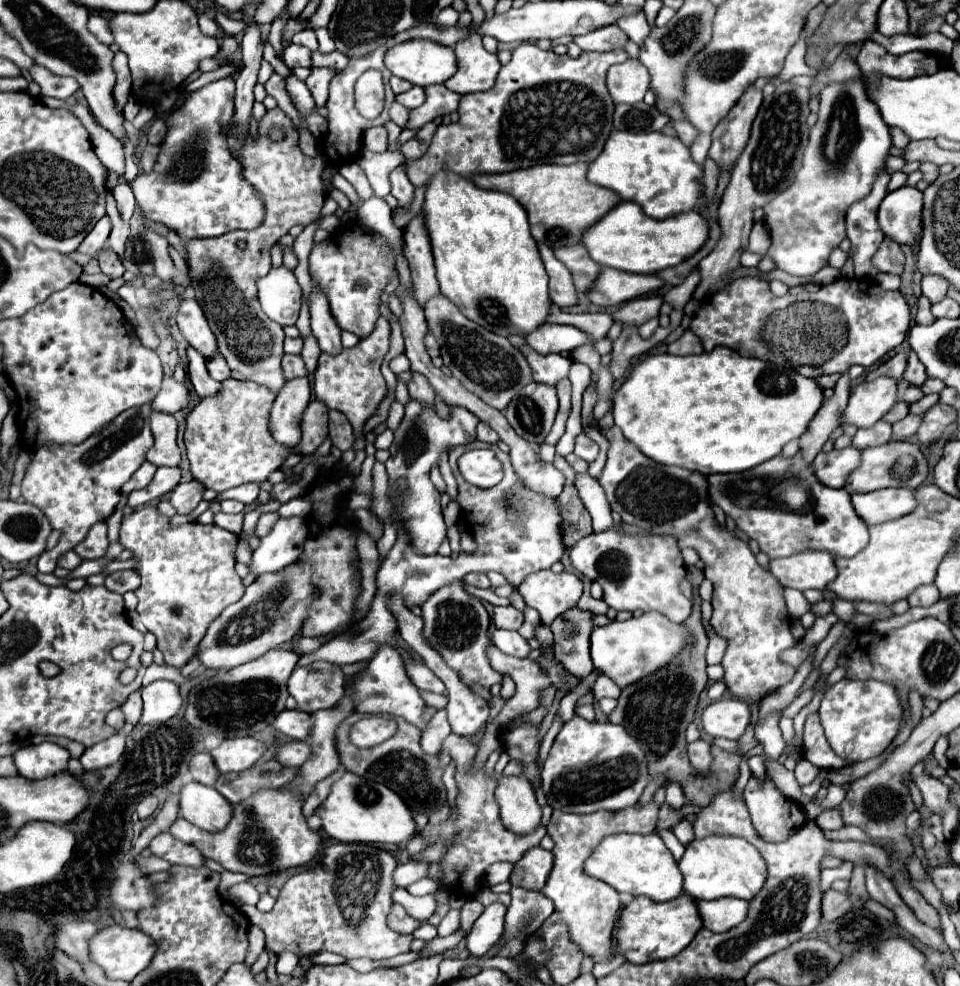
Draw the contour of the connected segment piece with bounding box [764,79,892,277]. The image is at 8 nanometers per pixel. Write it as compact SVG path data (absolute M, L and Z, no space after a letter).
M852 79L822 89L820 113L816 125L810 131L810 143L804 151L804 165L798 171L796 181L786 191L778 193L764 207L772 239L768 255L776 261L778 269L796 277L810 277L828 265L832 247L840 245L840 241L846 237L844 217L848 207L870 193L872 181L886 167L890 145L892 145L890 129L888 125L884 125L884 119L880 117L880 109L876 109L876 103L868 97L862 79Z

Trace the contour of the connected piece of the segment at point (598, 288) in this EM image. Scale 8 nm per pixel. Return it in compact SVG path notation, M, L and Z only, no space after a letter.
M604 269L596 279L588 301L600 307L616 307L640 295L656 293L664 287L664 281L656 275L636 275L620 269Z

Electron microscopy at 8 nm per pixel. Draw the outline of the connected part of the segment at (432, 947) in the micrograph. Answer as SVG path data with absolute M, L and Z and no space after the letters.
M458 929L447 937L436 937L426 945L420 954L422 958L426 958L434 954L443 953L448 949L456 947L465 936L465 933L461 929Z

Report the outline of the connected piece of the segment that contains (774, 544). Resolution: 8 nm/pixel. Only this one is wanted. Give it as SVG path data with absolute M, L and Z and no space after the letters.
M796 453L794 457L778 455L766 461L764 465L758 465L756 469L748 469L744 473L708 475L708 499L714 505L718 505L726 513L726 517L730 517L736 523L736 529L740 529L750 539L754 539L760 551L768 555L768 559L790 557L792 553L800 553L808 549L828 551L836 559L854 557L858 551L862 551L868 545L868 527L856 515L850 503L850 493L822 485L814 475L812 463L806 463L802 459L802 453Z

